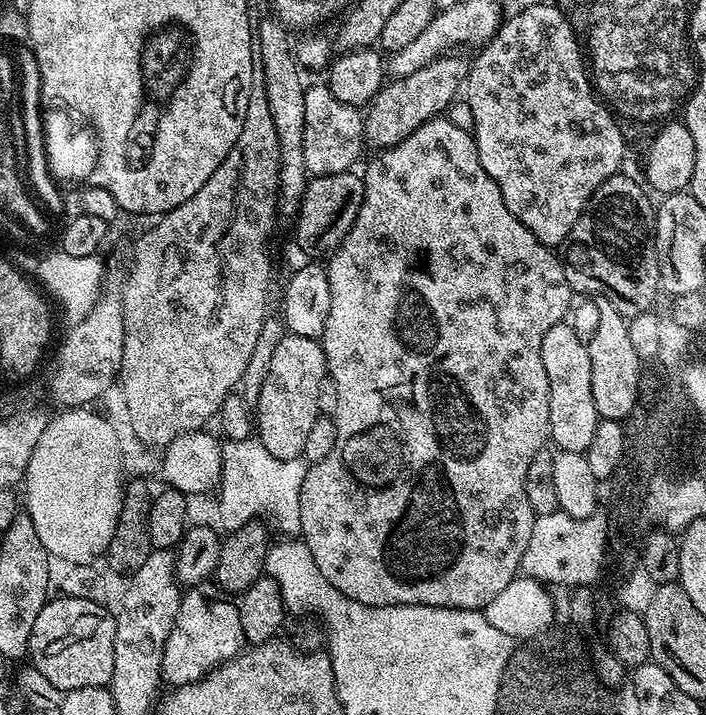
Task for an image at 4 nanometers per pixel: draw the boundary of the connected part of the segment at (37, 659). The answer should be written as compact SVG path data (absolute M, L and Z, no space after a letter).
M63 594L49 599L42 606L42 614L34 618L34 630L30 633L28 656L30 664L41 671L62 693L78 690L82 686L111 685L114 674L114 634L116 633L116 617L108 608L98 602L68 597Z

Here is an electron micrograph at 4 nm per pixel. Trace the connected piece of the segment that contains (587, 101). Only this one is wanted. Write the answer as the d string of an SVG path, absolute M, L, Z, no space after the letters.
M542 2L538 6L513 11L510 16L512 17L509 20L507 17L501 23L494 38L477 51L480 53L477 54L476 61L474 59L471 61L468 69L466 99L474 114L476 149L478 158L482 162L482 170L486 170L486 174L494 178L498 190L502 190L502 198L510 214L514 214L514 218L518 218L518 222L522 222L522 226L526 226L526 230L530 230L530 234L538 238L538 242L549 246L560 246L567 241L570 230L574 230L574 222L578 222L578 218L588 205L588 199L598 190L598 186L602 186L602 182L606 182L621 171L620 163L624 160L624 132L616 125L617 117L598 99L590 79L589 69L586 67L586 56L582 51L581 41L580 44L576 41L577 29L565 18L555 3Z

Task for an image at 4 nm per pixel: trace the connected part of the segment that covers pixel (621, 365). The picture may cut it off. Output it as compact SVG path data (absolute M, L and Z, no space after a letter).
M605 296L595 297L596 329L586 343L590 354L590 386L594 386L594 406L601 420L624 422L635 406L641 384L642 361L630 343L628 320L616 309L616 305Z

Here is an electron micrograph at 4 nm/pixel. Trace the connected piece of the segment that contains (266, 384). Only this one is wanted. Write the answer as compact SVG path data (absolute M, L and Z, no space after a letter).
M284 334L284 337L272 348L268 356L268 369L264 372L264 381L260 384L260 393L254 396L254 432L262 446L276 458L292 459L304 455L306 438L314 427L316 417L321 415L318 406L318 394L325 387L328 376L328 363L324 357L324 345L319 339L311 340L305 336Z

